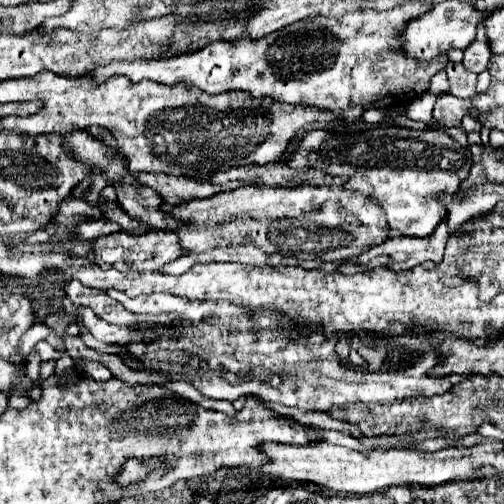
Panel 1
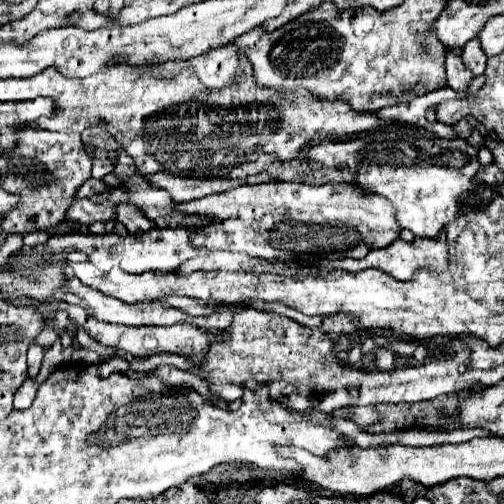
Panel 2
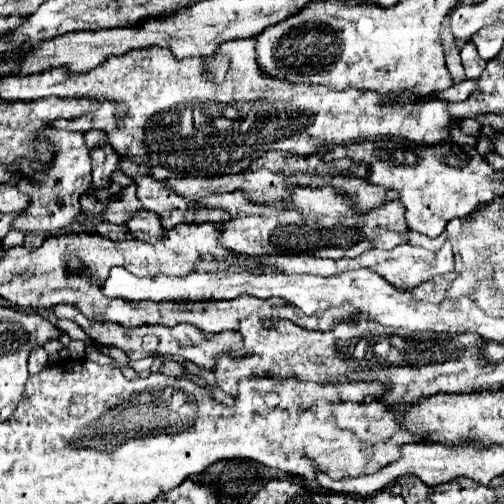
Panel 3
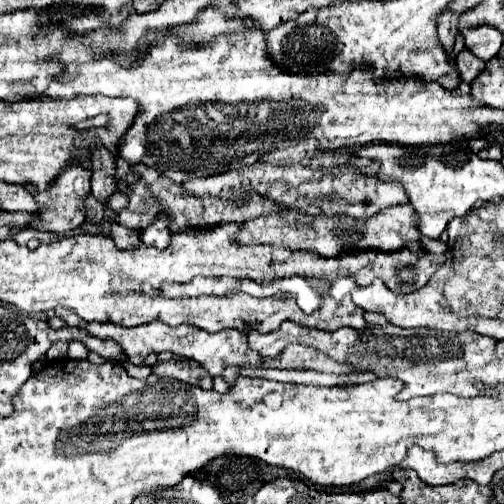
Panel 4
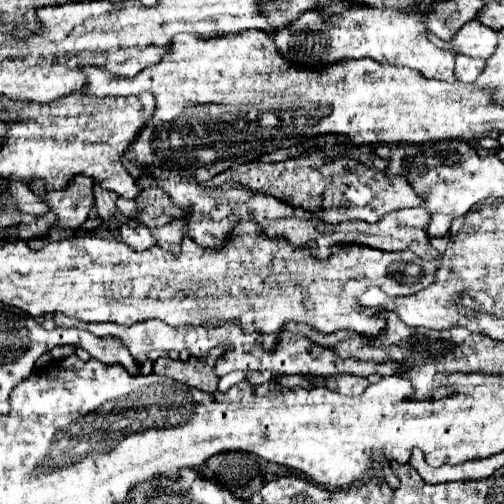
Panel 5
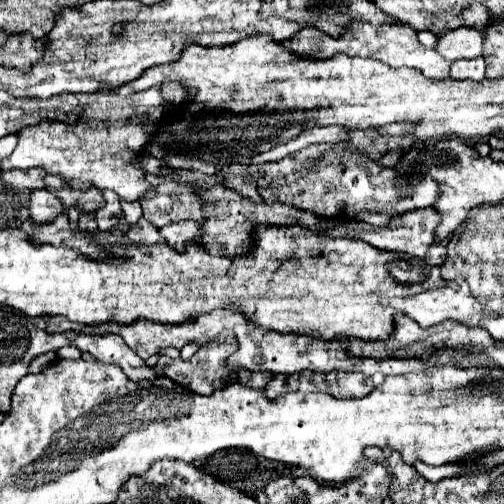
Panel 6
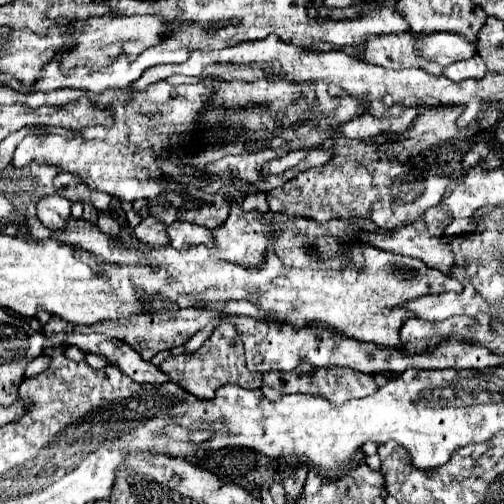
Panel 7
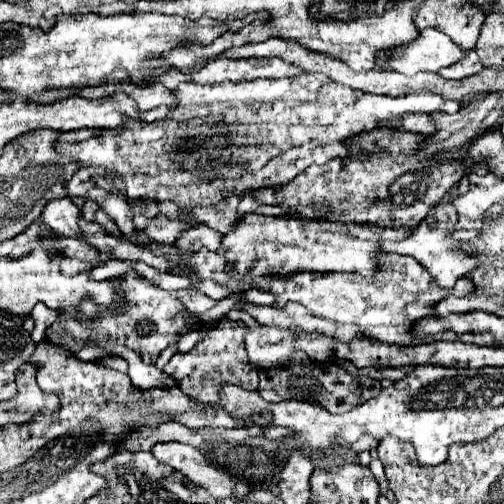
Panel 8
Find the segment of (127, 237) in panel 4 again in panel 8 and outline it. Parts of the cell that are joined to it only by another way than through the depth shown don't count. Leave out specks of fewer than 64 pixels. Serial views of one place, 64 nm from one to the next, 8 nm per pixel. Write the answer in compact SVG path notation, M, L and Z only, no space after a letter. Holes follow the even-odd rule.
M158 214L154 216L148 226L142 230L152 242L158 242L158 244L174 244L176 236L180 230L188 228L188 226L194 226L196 222L188 222L188 220L168 220L164 214Z

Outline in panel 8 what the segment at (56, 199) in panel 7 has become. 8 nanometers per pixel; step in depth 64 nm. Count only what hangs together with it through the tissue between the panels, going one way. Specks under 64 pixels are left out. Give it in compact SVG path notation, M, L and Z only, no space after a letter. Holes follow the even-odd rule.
M58 198L52 200L44 206L42 210L42 220L48 228L52 228L56 234L60 236L72 236L72 238L80 238L80 230L78 230L78 218L80 218L80 210L74 206L74 202L70 198Z

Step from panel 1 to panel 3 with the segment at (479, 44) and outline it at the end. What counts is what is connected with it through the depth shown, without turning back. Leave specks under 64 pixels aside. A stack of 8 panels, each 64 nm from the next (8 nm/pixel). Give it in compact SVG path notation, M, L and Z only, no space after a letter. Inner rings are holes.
M466 42L464 48L460 50L460 58L462 58L462 66L466 70L466 78L478 78L486 66L486 60L480 58L476 46L472 42Z

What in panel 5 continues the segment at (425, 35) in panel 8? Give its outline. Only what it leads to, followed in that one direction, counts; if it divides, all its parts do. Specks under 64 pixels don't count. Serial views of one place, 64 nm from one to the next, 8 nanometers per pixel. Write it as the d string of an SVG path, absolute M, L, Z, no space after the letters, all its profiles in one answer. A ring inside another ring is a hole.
M472 20L458 30L450 44L460 54L488 60L488 56L492 56L498 46L498 36L492 28L484 28L484 24L476 24L476 20Z

